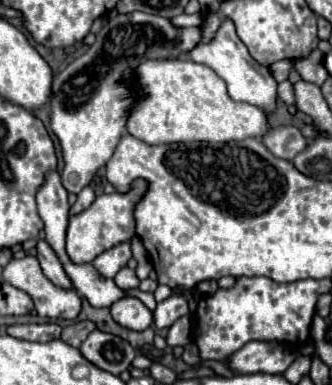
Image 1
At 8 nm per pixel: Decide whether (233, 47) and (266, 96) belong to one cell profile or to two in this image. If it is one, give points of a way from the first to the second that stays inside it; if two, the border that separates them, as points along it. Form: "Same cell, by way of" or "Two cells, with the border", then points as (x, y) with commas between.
Same cell, by way of (237, 80)

